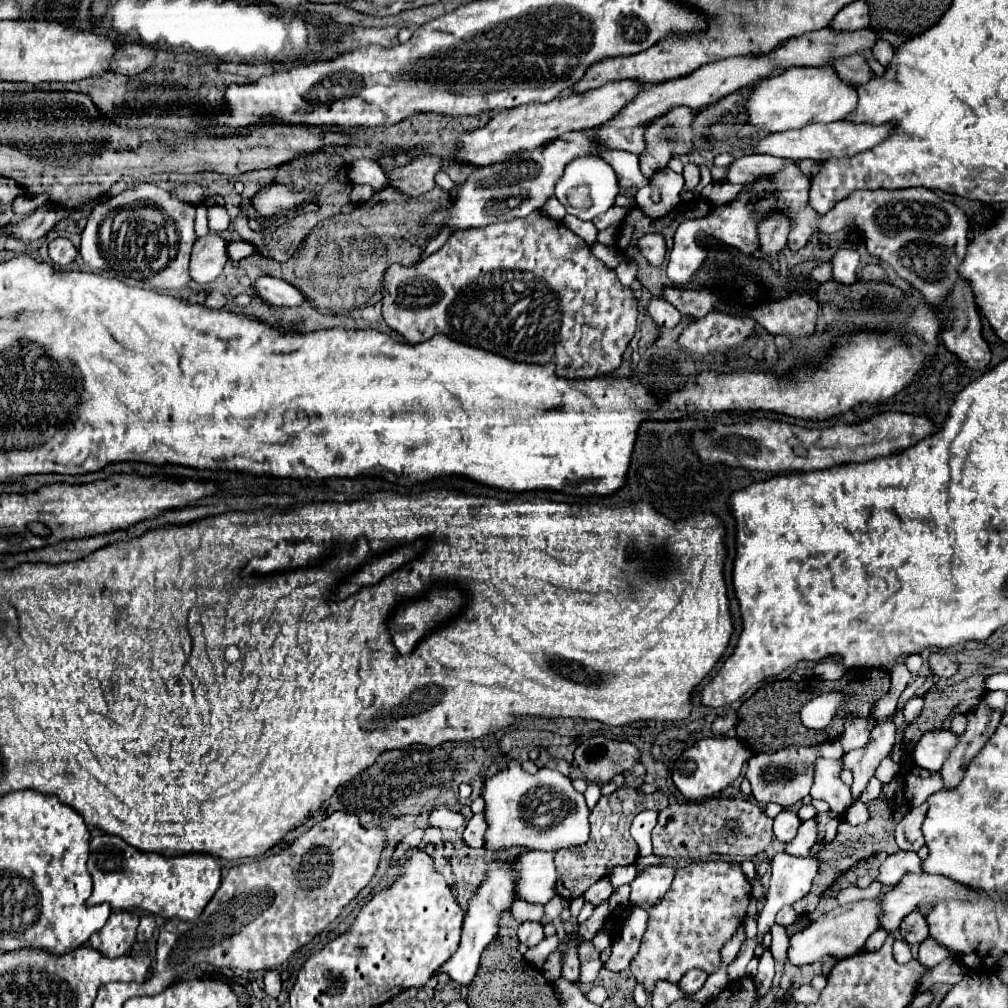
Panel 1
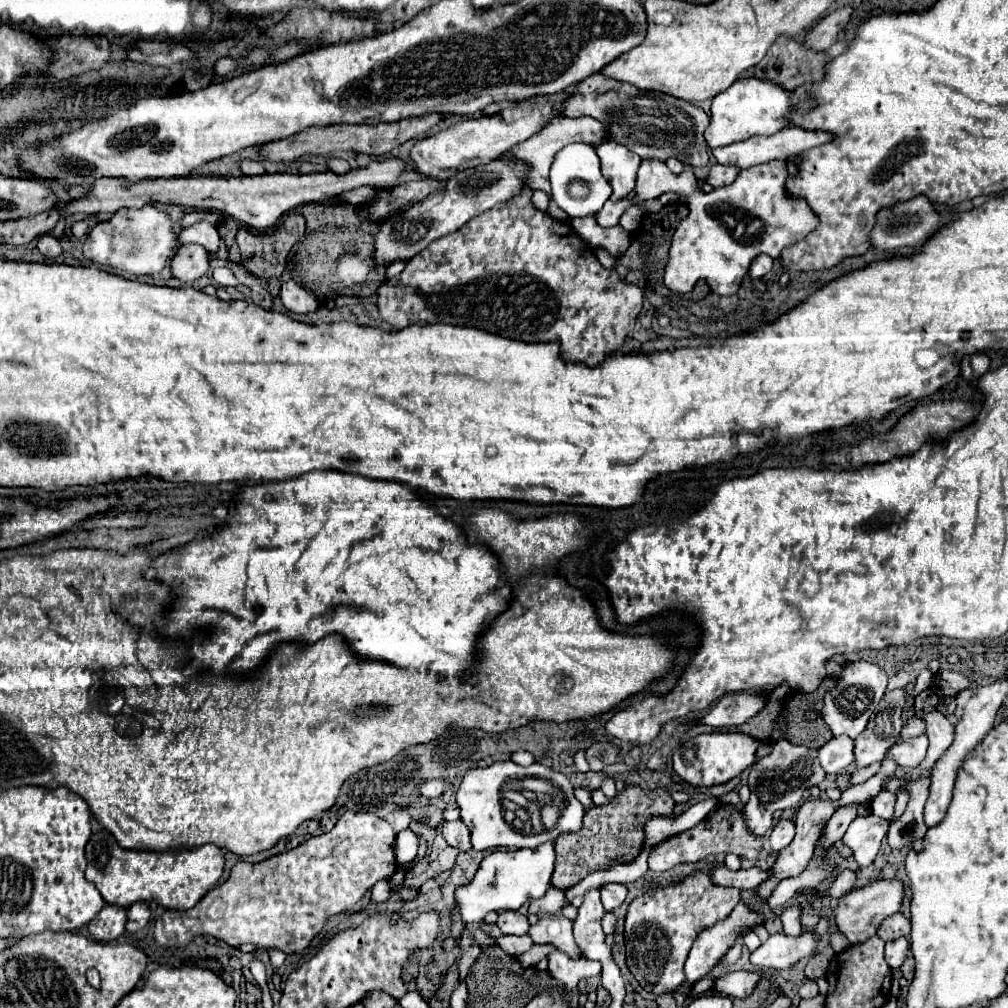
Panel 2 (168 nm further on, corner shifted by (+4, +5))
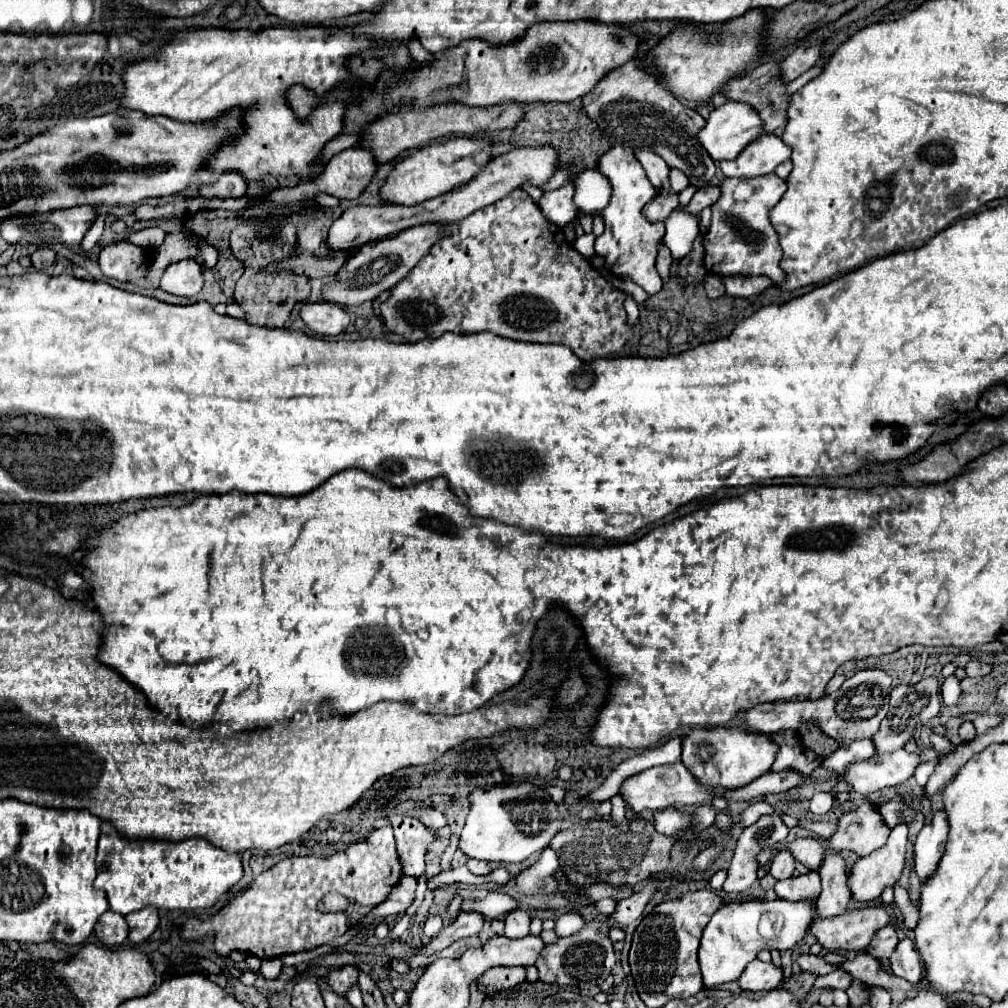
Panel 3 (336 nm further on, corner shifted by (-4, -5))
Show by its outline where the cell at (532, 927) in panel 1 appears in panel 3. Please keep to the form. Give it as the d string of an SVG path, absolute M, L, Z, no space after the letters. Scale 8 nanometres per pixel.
M515 909L505 917L505 937L509 939L521 939L529 933L529 921L531 917L523 909Z

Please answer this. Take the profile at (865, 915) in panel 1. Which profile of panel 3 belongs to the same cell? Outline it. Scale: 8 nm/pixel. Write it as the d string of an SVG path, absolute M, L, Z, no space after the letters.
M759 959L751 961L745 967L743 975L739 977L741 989L747 989L747 991L771 991L779 987L781 981L783 981L783 967L775 965L773 961L763 963Z

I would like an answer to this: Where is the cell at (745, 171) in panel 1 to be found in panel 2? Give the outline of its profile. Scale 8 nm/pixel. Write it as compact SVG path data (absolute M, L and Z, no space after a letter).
M713 165L709 169L709 175L707 175L707 183L711 187L723 187L723 185L731 185L731 181L735 181L739 169L735 167L729 167L729 165Z

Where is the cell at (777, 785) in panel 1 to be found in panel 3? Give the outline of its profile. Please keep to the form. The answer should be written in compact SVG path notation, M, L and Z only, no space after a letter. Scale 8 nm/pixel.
M783 799L777 803L775 807L775 813L771 815L761 815L757 823L753 823L751 827L745 827L739 841L737 841L737 847L735 847L735 855L733 855L733 861L731 861L731 867L729 867L729 875L727 875L727 881L723 883L723 891L727 893L741 893L745 889L751 887L751 883L757 879L757 869L759 869L759 863L757 863L757 857L761 851L765 849L771 849L779 843L783 843L789 835L789 827L783 823L783 815L785 815L785 807L793 805L795 799Z

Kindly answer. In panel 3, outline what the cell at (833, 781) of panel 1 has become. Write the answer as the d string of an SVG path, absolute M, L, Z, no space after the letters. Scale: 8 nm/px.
M871 739L853 741L853 743L849 743L849 745L841 745L841 747L833 753L833 757L827 757L827 759L823 761L823 767L825 767L829 773L841 777L841 775L845 775L845 771L847 771L847 767L849 767L851 763L869 759L869 757L873 757L873 755L875 755L875 747L873 747L873 741L871 741Z

